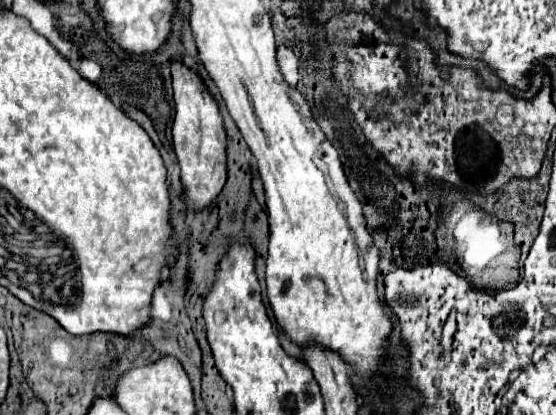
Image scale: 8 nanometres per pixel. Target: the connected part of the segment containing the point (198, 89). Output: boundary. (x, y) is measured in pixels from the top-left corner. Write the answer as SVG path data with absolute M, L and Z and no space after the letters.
M183 62L171 64L173 92L175 92L175 120L173 120L173 150L181 166L181 182L185 186L185 202L195 210L207 208L211 200L223 190L227 180L227 132L223 116L213 94L203 84L201 76Z

